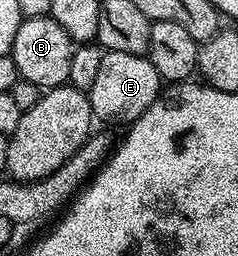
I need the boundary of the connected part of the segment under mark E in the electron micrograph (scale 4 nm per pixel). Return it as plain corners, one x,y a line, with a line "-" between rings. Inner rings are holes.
105,51
95,82
87,92
94,116
105,123
128,125
142,115
163,90
163,80
145,55

